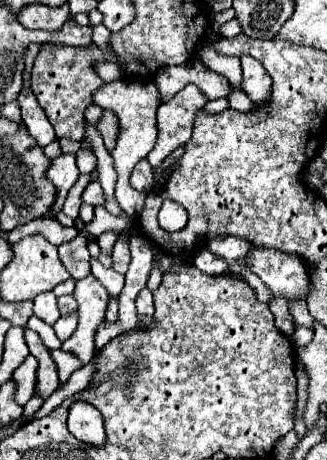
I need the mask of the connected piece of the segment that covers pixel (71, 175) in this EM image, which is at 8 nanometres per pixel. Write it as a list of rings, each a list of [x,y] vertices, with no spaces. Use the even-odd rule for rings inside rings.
[[[60,155],[60,157],[56,157],[52,161],[52,165],[50,165],[50,169],[48,169],[46,175],[48,175],[48,179],[58,189],[58,199],[56,199],[54,207],[52,207],[52,211],[48,213],[48,217],[54,217],[62,209],[62,203],[66,199],[68,189],[76,183],[76,179],[80,175],[80,171],[76,167],[76,155]]]

